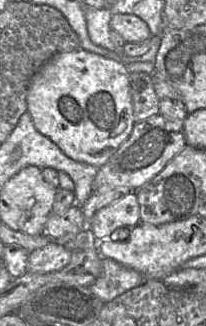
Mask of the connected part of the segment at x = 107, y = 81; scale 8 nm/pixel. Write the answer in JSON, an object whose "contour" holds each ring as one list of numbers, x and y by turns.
{"contour":[[82,48,59,53,32,77,27,91,27,112,35,128,53,141,66,156,100,168,129,137,136,123,129,74,126,65,117,58,106,58]]}

